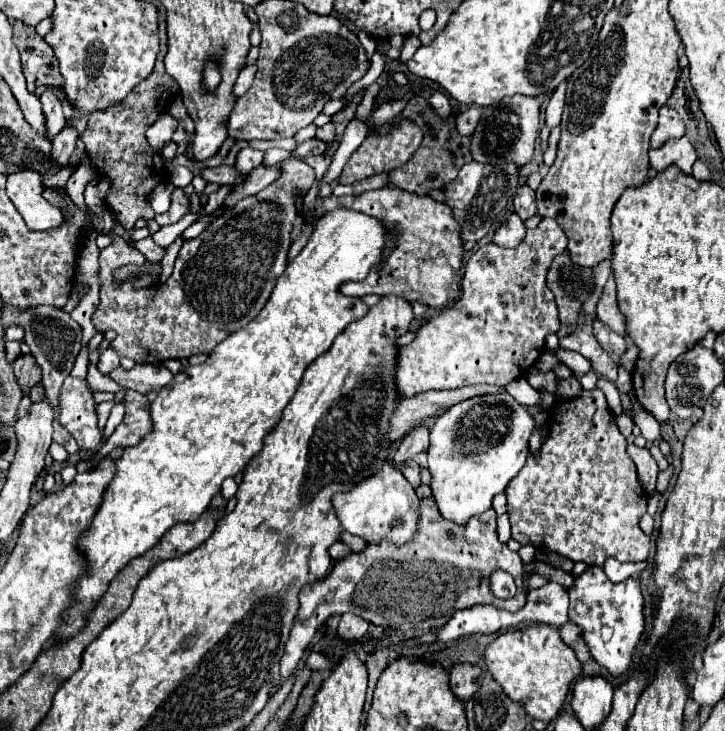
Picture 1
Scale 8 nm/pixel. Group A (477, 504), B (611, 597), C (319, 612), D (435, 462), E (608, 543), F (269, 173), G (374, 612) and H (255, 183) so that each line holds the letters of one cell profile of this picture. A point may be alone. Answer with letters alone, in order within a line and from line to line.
A D
B
C G
E
F H

